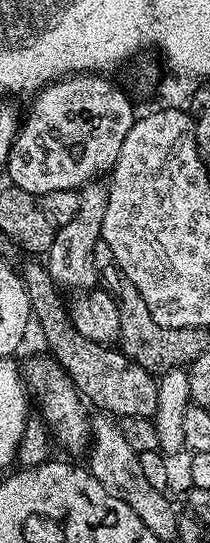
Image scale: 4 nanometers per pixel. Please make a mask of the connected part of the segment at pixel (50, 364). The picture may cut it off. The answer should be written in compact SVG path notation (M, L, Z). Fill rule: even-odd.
M36 357L26 365L23 364L22 374L27 390L31 398L40 406L39 418L51 432L51 438L57 444L59 442L72 455L80 455L89 450L92 441L93 420L88 420L89 404L86 402L80 390L72 384L72 379L64 372L63 367L56 362L55 358Z

